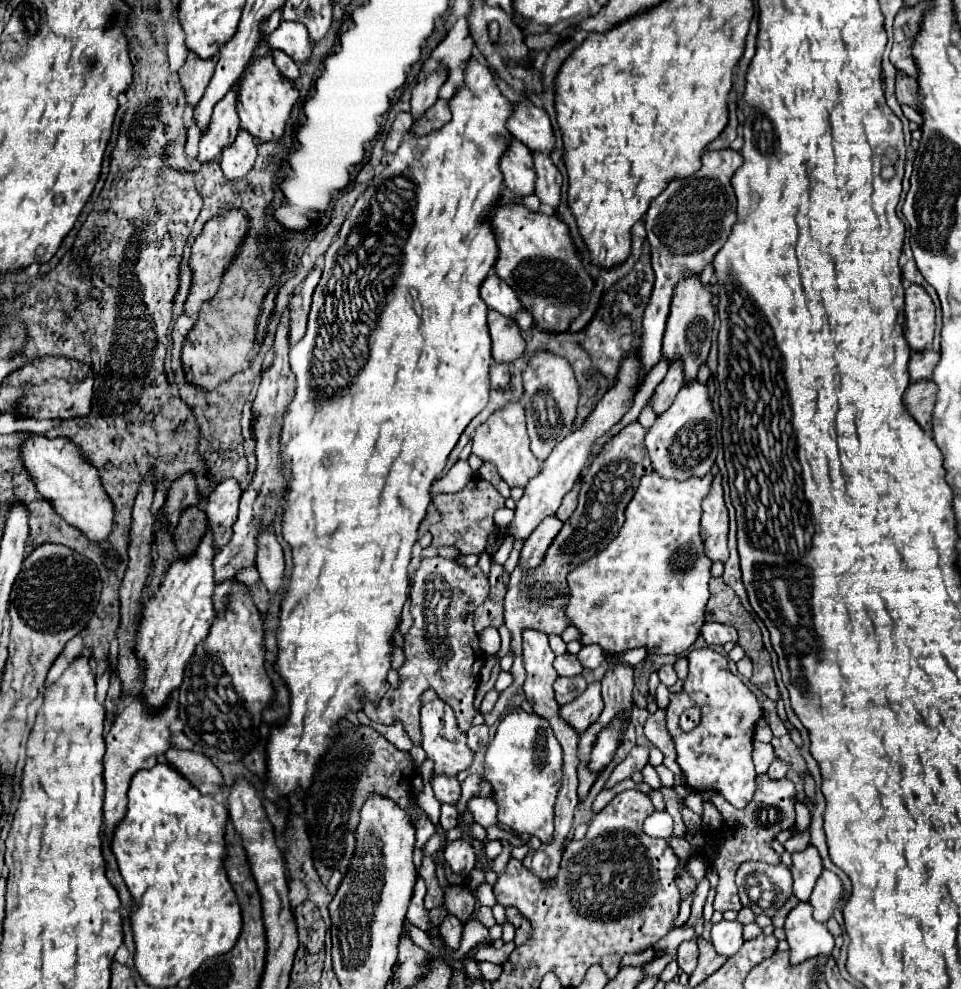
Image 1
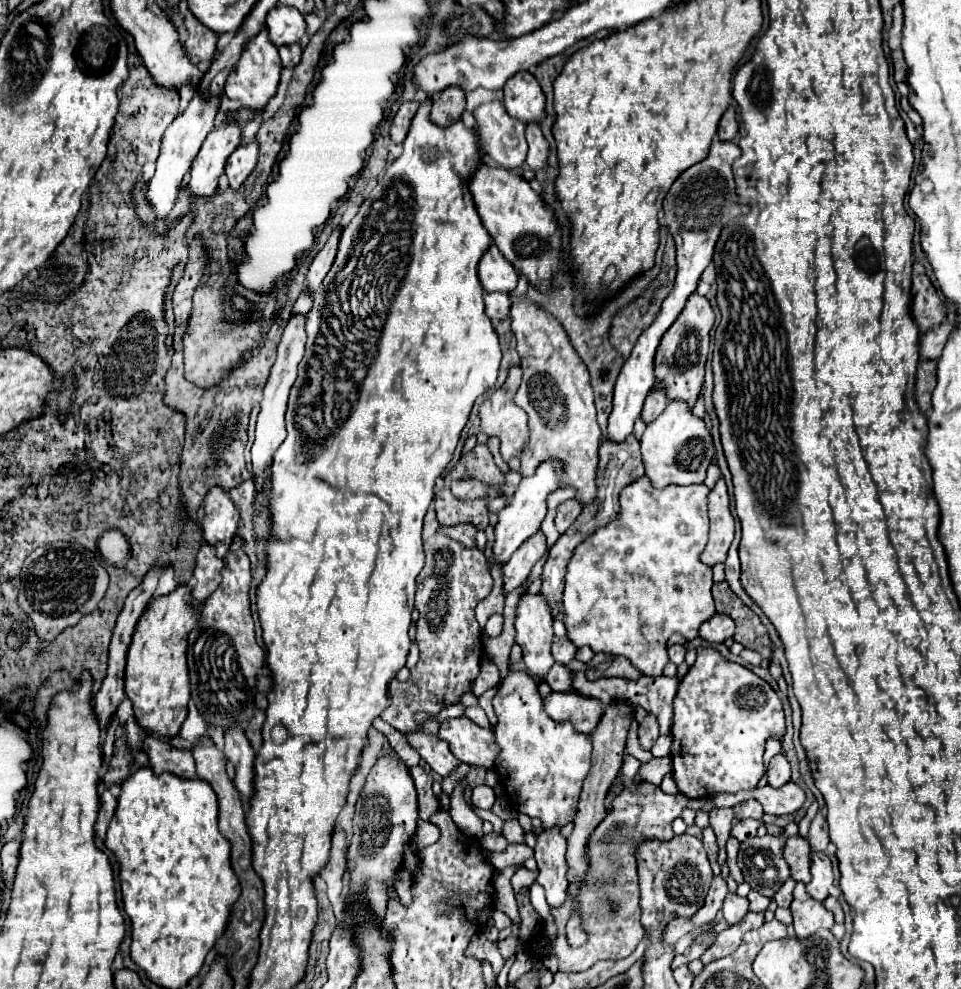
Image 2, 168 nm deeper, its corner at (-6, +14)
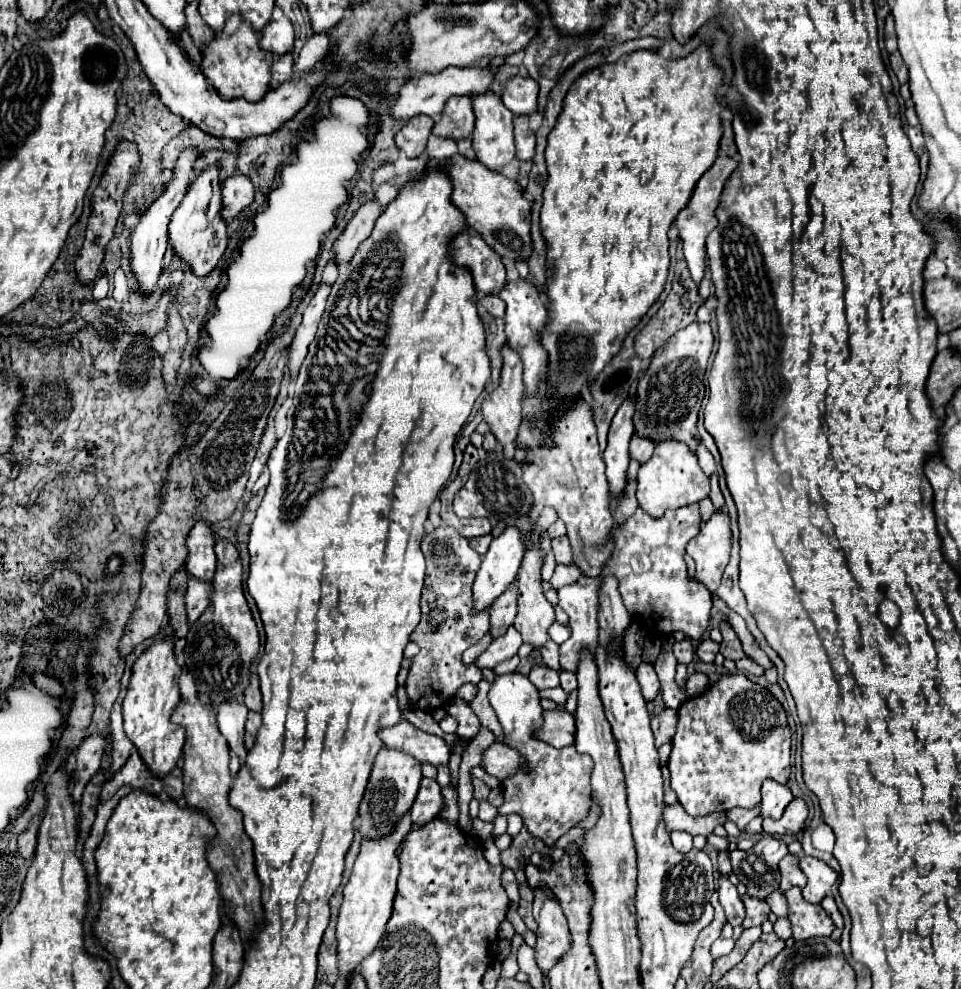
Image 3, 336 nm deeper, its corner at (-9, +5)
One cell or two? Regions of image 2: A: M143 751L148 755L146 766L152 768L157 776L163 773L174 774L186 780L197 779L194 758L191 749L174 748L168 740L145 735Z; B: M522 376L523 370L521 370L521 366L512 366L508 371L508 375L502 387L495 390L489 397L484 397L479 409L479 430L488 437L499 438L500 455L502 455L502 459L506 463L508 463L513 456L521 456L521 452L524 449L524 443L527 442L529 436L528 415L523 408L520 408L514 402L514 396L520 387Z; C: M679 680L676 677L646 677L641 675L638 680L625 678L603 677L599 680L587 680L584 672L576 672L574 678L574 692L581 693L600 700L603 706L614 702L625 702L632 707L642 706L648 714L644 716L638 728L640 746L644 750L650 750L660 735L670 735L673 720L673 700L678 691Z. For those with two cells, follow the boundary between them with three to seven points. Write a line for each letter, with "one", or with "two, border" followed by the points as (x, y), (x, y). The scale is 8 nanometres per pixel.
A: one
B: one
C: two, border (648, 713), (656, 719), (658, 730), (661, 734)

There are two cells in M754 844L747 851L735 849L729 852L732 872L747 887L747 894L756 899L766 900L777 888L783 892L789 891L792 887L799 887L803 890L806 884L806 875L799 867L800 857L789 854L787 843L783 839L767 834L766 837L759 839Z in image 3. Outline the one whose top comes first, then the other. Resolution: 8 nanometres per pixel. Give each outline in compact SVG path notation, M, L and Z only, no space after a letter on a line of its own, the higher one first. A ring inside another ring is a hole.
M771 834L754 844L747 851L730 851L729 859L732 872L747 887L747 894L766 900L780 887L779 862L789 854L789 849L783 839Z
M787 854L779 862L780 891L787 892L792 887L799 887L803 890L805 887L806 875L799 867L799 861L800 857L797 857L797 855Z

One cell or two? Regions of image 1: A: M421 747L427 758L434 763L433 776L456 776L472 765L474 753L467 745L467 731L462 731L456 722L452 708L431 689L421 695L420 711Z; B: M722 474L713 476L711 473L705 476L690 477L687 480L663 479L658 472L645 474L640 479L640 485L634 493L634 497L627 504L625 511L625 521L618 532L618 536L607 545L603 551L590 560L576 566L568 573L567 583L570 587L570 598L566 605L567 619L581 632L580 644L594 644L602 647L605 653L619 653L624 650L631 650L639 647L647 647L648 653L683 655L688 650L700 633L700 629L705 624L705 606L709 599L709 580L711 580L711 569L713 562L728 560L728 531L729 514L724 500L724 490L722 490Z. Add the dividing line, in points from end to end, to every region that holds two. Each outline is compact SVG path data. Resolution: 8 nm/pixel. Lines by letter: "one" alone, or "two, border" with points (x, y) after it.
A: one
B: two, border (713, 476), (709, 491), (701, 502), (700, 518), (704, 553), (712, 563)

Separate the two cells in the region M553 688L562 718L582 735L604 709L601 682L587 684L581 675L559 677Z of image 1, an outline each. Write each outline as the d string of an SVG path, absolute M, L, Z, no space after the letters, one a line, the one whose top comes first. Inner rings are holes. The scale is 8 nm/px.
M583 676L559 677L554 684L555 700L558 704L568 704L577 696L581 696L582 692L588 686Z
M601 682L588 684L581 696L560 707L562 718L571 724L581 735L596 722L604 709L601 695Z

